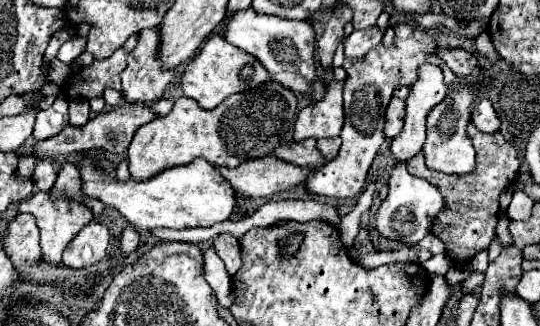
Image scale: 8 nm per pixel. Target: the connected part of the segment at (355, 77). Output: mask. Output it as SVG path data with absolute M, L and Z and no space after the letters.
M396 23L394 25L394 45L384 47L382 43L376 45L368 55L364 55L364 61L344 61L344 69L348 73L344 83L344 127L340 133L342 147L338 151L338 157L332 159L328 165L314 171L306 181L306 191L312 195L324 195L324 197L354 197L360 193L360 189L366 183L368 169L384 143L384 109L388 107L388 101L392 99L392 91L398 85L412 85L418 79L418 67L426 61L428 53L438 53L444 63L454 71L458 77L466 77L476 67L476 57L464 49L442 49L438 51L434 45L434 39L424 29L410 25L410 23Z

